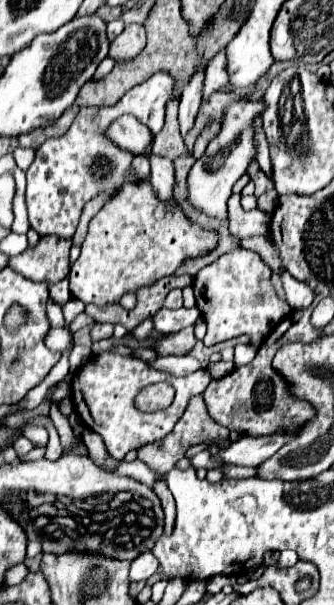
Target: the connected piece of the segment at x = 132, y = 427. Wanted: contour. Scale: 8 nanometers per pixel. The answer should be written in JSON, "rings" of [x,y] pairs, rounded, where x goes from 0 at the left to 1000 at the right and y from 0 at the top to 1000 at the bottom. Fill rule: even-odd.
{"rings":[[[296,583],[284,593],[260,597],[254,603],[237,607],[237,613],[219,623],[219,643],[213,643],[213,656],[219,656],[219,673],[231,683],[249,683],[243,676],[260,673],[260,689],[249,689],[254,702],[266,709],[278,709],[284,716],[296,716],[326,742],[326,749],[344,759],[368,759],[380,745],[392,742],[416,742],[434,732],[452,729],[476,729],[488,726],[536,696],[536,689],[548,686],[548,676],[566,663],[566,656],[578,653],[602,653],[614,646],[614,640],[626,636],[632,620],[611,608],[584,613],[578,620],[524,626],[506,623],[482,613],[452,610],[434,597],[422,593],[380,593],[344,583]],[[482,630],[506,630],[524,640],[524,663],[506,676],[476,679],[476,683],[428,683],[410,676],[404,669],[404,656],[410,650],[458,633],[482,633]]]}

